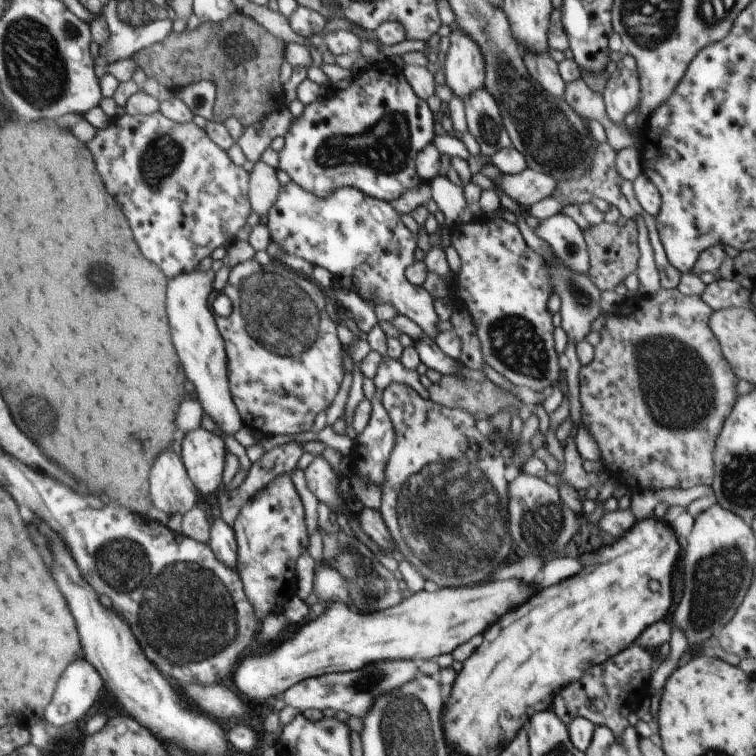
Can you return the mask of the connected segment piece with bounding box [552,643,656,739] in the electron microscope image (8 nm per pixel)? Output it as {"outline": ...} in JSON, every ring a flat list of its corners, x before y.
{"outline":[[632,643,602,664,588,666,582,678,556,693,552,710,566,726,575,718,587,718,595,725,607,726,620,739,629,725,628,715,635,712,642,701,650,696,649,679,655,657,655,651]]}

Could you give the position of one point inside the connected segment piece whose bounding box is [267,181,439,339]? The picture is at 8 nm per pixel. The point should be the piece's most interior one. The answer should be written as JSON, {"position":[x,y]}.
{"position":[362,241]}

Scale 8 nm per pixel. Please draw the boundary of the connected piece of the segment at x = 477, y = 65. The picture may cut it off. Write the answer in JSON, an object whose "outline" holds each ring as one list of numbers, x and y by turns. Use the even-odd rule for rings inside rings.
{"outline":[[456,31,442,48,441,65,446,84,454,96,467,99,473,92,485,88,485,62,480,47,470,35]]}

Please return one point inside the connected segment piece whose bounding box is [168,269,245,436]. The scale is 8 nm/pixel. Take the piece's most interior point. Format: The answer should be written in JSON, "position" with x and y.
{"position":[198,341]}

